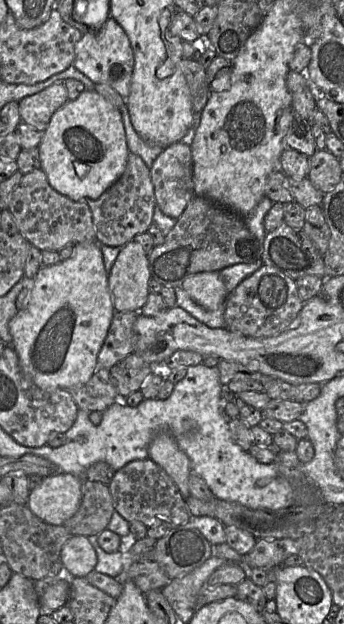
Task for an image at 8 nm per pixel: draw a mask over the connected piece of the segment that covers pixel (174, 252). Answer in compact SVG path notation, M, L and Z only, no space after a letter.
M195 196L165 236L164 243L154 246L148 254L148 263L152 278L163 286L176 288L181 287L186 278L196 273L220 271L239 263L255 263L261 260L262 254L263 242L249 231L244 217L206 197Z

